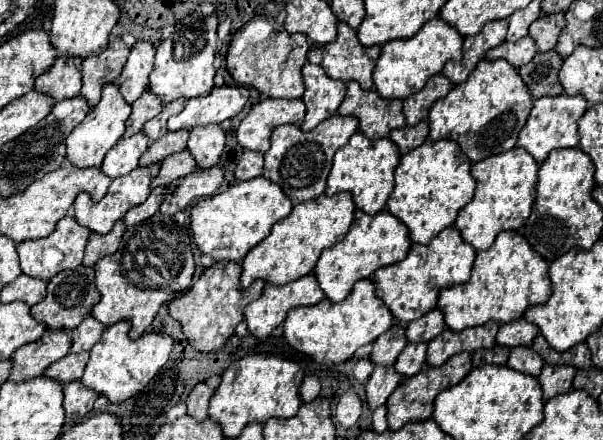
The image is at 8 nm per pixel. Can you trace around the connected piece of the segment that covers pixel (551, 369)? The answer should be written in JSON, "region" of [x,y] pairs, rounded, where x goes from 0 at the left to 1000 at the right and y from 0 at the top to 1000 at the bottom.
{"region":[[[902,830],[899,848],[892,857],[899,889],[902,889],[902,907],[945,889],[952,848],[955,848],[955,839],[945,830]]]}

